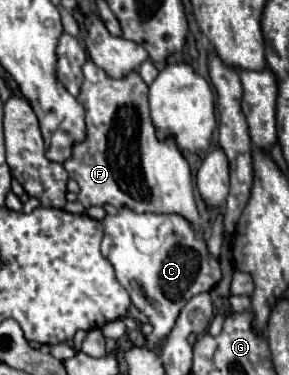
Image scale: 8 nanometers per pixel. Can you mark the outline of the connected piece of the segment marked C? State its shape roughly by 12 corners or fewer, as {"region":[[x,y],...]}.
{"region":[[120,207],[102,255],[154,347],[222,269],[178,213]]}

